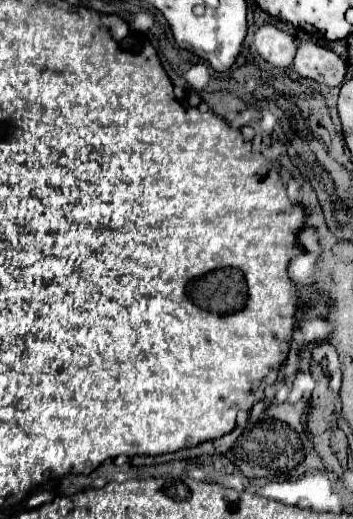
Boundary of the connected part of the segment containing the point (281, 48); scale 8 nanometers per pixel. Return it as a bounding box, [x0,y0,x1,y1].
[254,24,296,68]

